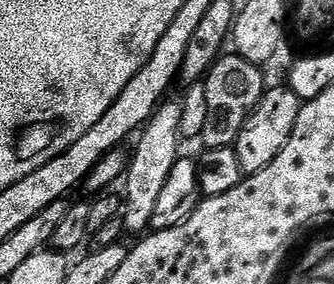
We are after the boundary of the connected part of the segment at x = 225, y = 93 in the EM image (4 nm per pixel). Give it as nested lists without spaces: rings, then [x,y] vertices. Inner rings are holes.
[[[235,54],[219,57],[207,74],[204,85],[208,99],[208,122],[204,126],[201,143],[205,149],[231,146],[247,122],[248,116],[258,106],[266,91],[261,67],[254,66]]]

